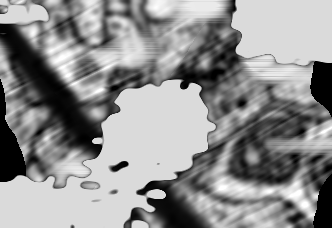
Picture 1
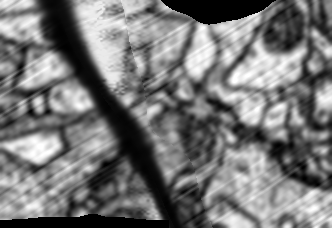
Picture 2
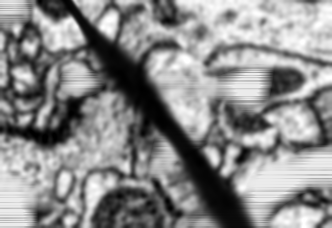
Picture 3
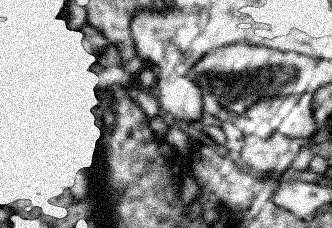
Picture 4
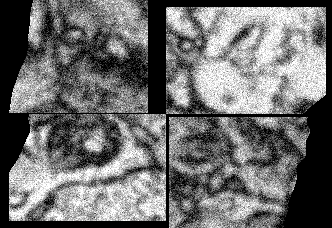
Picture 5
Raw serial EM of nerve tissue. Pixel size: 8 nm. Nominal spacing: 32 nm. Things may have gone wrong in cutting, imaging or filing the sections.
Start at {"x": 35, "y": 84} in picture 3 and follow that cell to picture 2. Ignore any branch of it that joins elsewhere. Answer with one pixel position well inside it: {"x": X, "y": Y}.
{"x": 325, "y": 92}

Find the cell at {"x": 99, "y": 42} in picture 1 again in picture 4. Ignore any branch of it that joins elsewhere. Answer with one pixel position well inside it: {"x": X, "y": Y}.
{"x": 288, "y": 115}

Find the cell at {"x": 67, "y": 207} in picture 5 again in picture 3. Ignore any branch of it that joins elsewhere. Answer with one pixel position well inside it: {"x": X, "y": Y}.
{"x": 97, "y": 137}

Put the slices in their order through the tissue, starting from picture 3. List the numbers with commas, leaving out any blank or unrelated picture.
3, 4, 2, 1, 5

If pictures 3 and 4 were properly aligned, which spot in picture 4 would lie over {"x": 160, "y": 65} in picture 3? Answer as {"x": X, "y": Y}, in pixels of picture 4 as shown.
{"x": 148, "y": 34}

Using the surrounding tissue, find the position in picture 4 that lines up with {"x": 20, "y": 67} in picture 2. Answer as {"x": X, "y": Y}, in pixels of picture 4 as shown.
{"x": 314, "y": 109}

